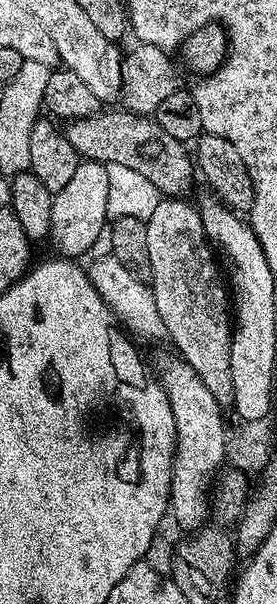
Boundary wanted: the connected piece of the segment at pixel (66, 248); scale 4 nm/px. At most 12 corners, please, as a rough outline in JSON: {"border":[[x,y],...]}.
{"border":[[79,160],[49,240],[67,259],[108,229],[108,171]]}

